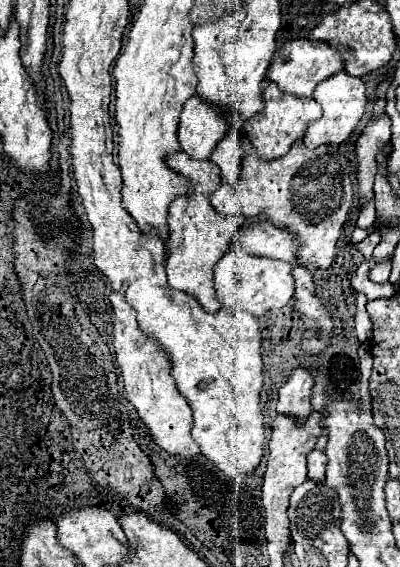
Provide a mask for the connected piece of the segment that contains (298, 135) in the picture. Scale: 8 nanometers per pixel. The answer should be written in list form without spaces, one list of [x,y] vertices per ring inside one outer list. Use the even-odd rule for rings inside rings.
[[[268,84],[268,88],[264,90],[264,104],[266,104],[264,116],[248,122],[248,136],[250,136],[252,144],[256,146],[258,154],[262,156],[262,160],[276,160],[276,158],[284,156],[296,140],[302,140],[306,124],[310,120],[316,120],[318,114],[322,114],[316,100],[296,98],[292,94],[282,92],[276,84]]]

